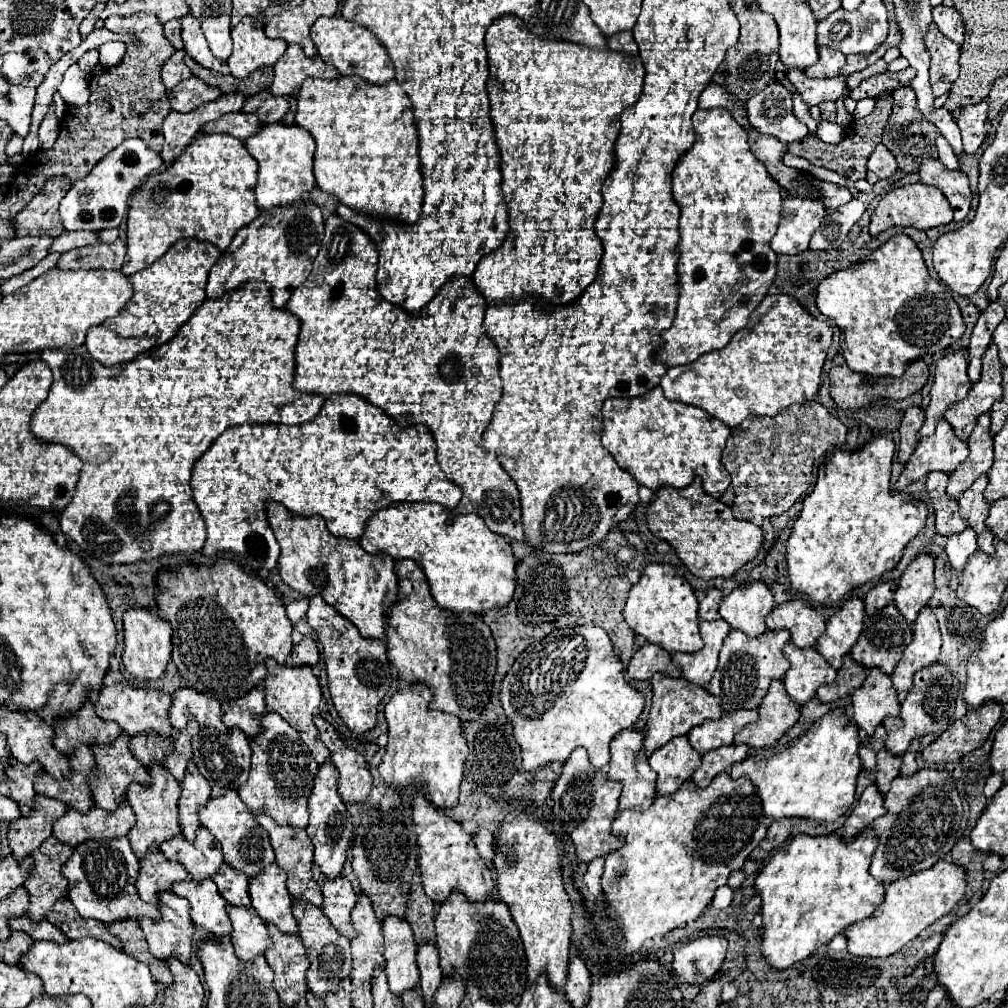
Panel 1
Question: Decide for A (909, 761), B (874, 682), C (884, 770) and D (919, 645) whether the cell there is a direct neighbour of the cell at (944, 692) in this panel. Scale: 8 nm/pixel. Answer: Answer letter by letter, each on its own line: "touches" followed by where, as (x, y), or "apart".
A: touches (909, 745)
B: touches (894, 715)
C: touches (892, 752)
D: touches (914, 674)

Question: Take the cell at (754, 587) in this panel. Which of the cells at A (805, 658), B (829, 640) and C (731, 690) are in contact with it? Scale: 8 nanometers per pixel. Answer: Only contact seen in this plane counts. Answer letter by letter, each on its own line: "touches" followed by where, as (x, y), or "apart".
A: apart
B: apart
C: touches (747, 634)

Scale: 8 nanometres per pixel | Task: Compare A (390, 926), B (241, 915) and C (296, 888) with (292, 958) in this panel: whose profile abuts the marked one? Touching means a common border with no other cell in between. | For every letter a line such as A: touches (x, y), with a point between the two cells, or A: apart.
A: apart
B: touches (269, 936)
C: apart

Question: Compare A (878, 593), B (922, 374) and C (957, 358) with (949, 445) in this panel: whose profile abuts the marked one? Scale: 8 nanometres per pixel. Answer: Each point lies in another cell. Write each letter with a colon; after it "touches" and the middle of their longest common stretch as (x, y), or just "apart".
A: apart
B: apart
C: touches (933, 431)

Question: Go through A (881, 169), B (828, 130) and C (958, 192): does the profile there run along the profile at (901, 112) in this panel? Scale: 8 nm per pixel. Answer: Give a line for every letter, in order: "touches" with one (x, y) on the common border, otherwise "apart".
A: touches (891, 153)
B: apart
C: touches (923, 160)

